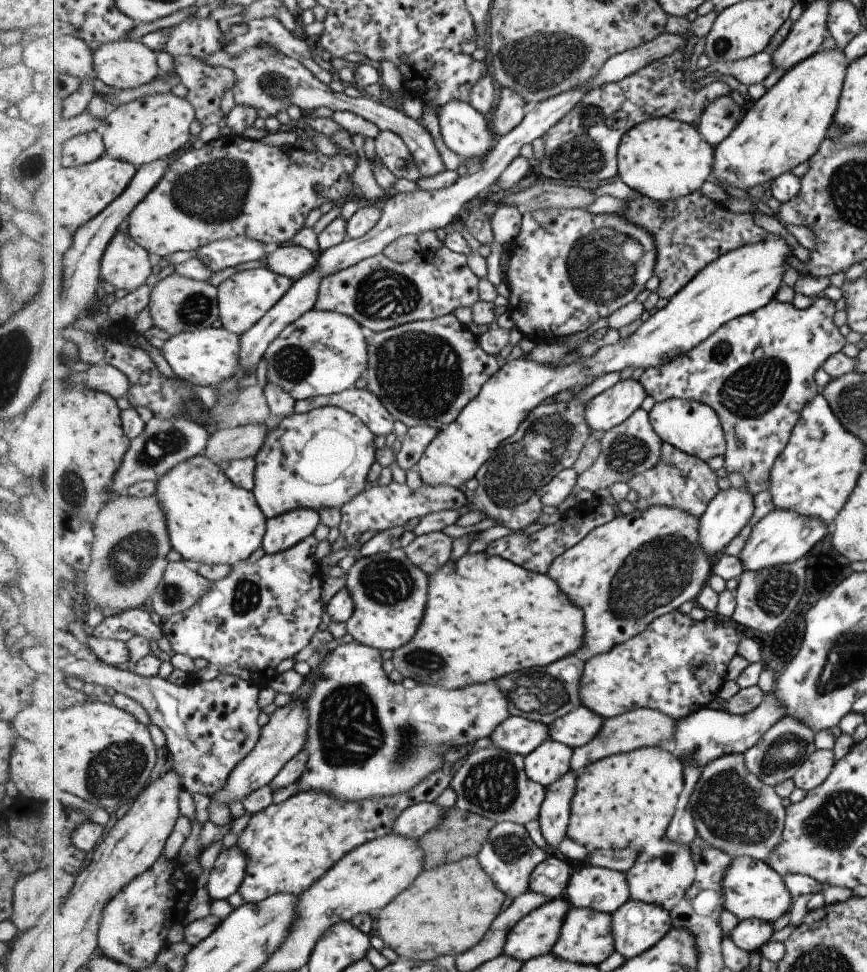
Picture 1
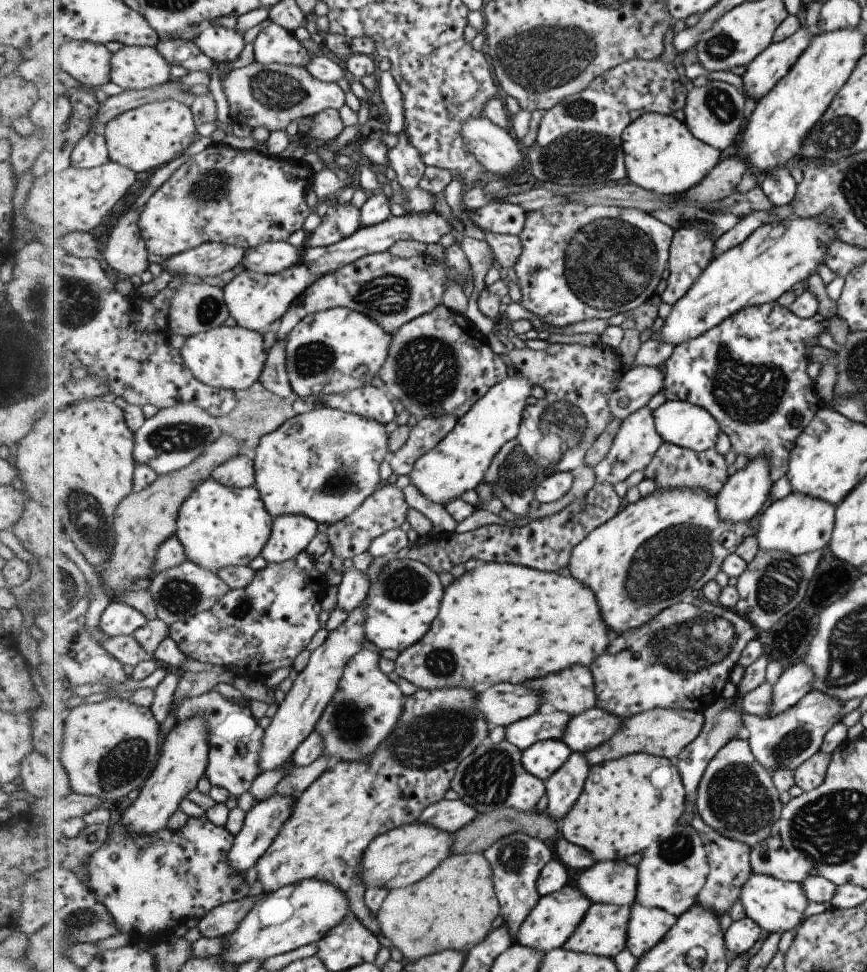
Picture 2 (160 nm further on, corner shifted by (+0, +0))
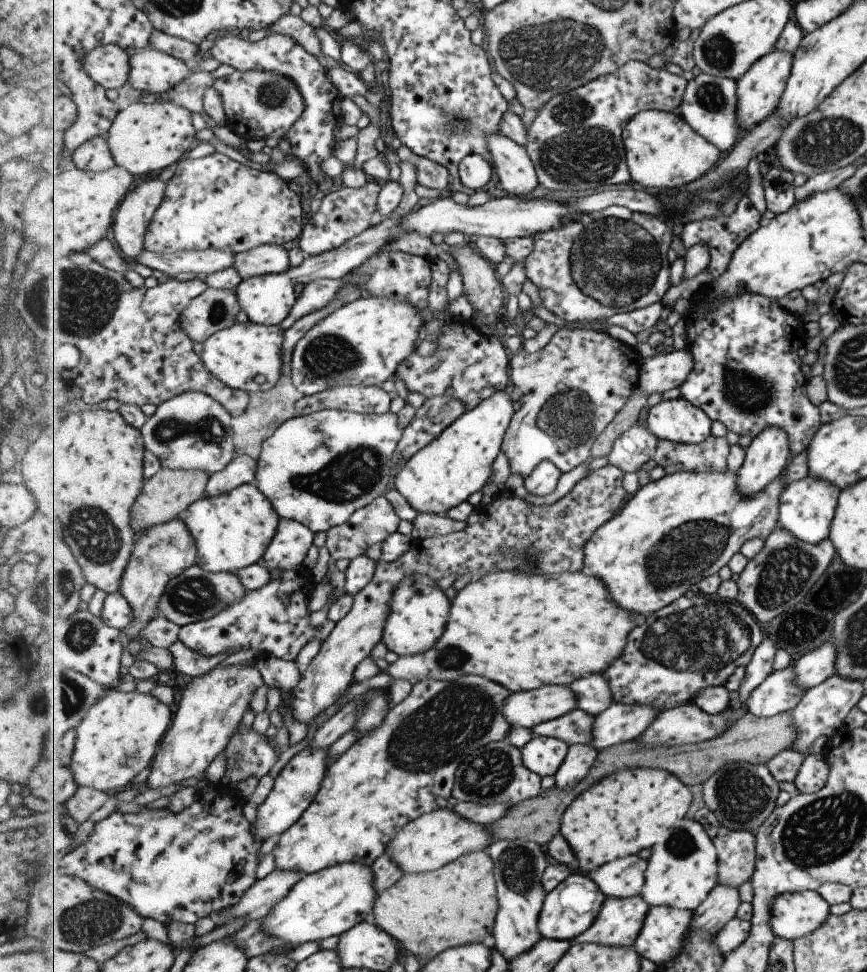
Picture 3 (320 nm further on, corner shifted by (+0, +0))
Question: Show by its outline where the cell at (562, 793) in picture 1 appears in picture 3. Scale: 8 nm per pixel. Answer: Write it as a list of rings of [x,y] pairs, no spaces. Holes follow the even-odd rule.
[[[570,745],[567,758],[555,774],[555,785],[566,789],[581,782],[589,774],[598,754],[593,745]]]

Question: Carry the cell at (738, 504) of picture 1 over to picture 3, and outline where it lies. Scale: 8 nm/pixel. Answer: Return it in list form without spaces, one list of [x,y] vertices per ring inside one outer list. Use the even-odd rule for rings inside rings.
[[[767,427],[746,448],[745,462],[738,470],[739,490],[747,496],[765,490],[783,476],[791,456],[788,432],[783,427]]]

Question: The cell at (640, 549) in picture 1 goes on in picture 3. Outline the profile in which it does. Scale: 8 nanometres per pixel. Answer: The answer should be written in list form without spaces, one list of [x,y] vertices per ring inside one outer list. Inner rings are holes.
[[[725,469],[698,473],[679,471],[650,481],[630,496],[621,512],[606,522],[586,546],[585,564],[610,588],[612,598],[631,612],[645,618],[678,601],[700,579],[718,574],[752,538],[767,540],[780,528],[782,494],[786,490],[784,476],[757,494],[744,495],[739,490],[738,471]]]

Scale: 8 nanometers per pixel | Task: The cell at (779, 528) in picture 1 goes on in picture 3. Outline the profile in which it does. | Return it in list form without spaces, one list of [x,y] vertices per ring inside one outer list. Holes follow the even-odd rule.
[[[809,474],[798,481],[793,481],[786,486],[786,490],[782,494],[780,528],[791,531],[801,540],[817,544],[828,536],[839,491],[837,487],[830,485],[829,481]]]

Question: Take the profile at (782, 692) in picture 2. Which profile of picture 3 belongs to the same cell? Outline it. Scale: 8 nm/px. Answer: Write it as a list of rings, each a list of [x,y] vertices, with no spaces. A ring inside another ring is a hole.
[[[829,641],[823,646],[811,650],[809,654],[802,656],[796,663],[796,683],[808,690],[834,673],[836,661],[835,645]]]

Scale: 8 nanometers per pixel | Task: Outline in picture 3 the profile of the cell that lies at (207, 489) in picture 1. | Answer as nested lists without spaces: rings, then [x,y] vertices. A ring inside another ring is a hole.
[[[254,483],[238,486],[230,493],[218,497],[201,498],[185,511],[184,516],[185,522],[197,542],[198,565],[203,570],[212,573],[237,573],[241,569],[259,562],[261,558],[265,557],[266,550],[270,548],[281,520],[271,499],[268,499],[266,494],[263,494],[263,491],[259,490],[259,487]]]

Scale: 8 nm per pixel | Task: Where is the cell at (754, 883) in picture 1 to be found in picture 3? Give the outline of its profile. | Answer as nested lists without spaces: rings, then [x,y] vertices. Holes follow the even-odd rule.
[[[818,891],[785,893],[774,902],[772,927],[777,937],[794,941],[819,929],[829,914],[829,904]]]

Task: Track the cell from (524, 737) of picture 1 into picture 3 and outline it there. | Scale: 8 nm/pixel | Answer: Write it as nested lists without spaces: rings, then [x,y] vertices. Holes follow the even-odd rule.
[[[575,709],[573,712],[532,728],[532,736],[555,737],[570,745],[593,745],[596,716]]]

